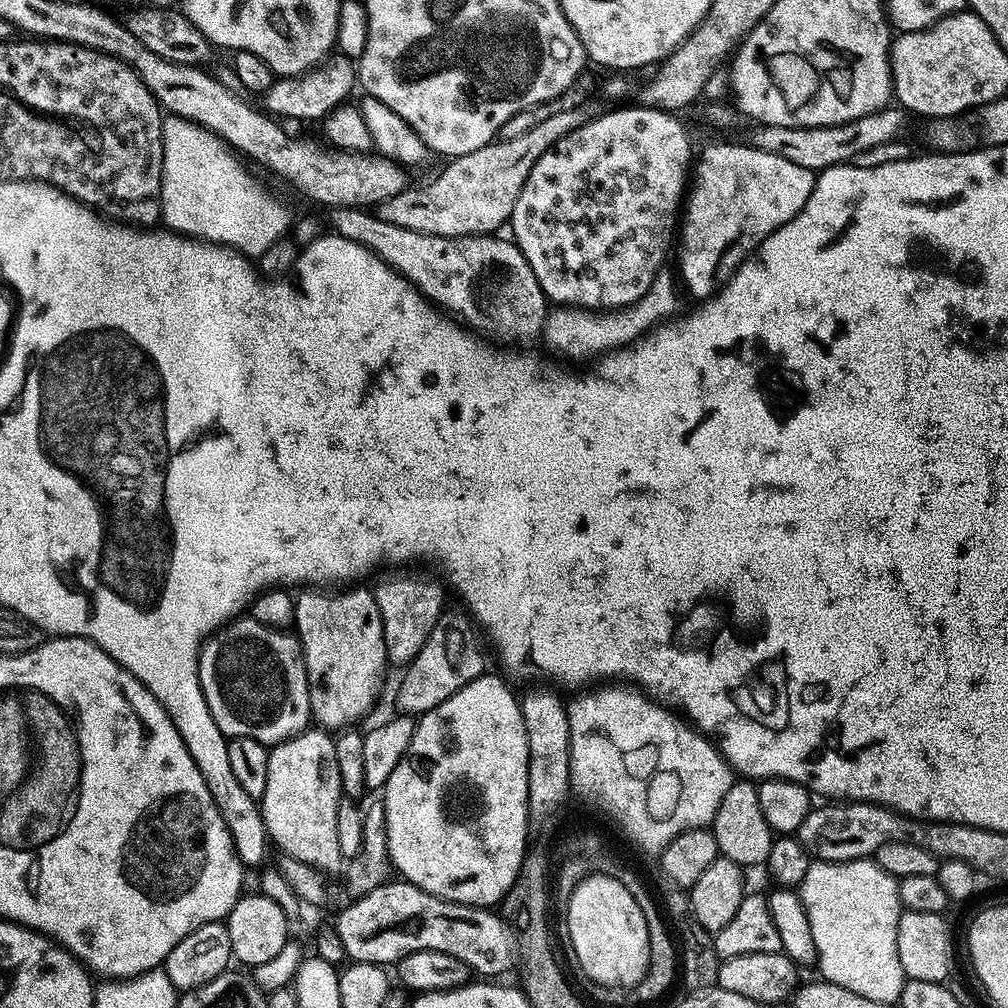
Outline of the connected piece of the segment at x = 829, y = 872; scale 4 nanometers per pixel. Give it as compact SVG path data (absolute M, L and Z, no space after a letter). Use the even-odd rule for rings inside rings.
M872 858L847 860L841 864L816 860L806 870L803 883L798 888L817 946L819 975L825 981L845 987L854 994L891 1006L899 1001L906 979L898 958L898 922L902 905L897 883L897 877L886 874Z

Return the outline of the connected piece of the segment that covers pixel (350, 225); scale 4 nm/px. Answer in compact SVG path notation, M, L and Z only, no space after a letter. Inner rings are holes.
M333 208L330 212L331 227L334 229L335 235L345 236L354 242L358 242L363 248L369 248L373 254L379 256L381 260L391 264L397 272L403 274L407 279L413 280L418 274L418 278L422 278L419 285L421 289L429 297L435 298L443 309L451 309L452 312L465 313L472 310L472 302L468 298L470 294L470 284L474 280L474 276L484 270L490 264L498 264L502 268L510 268L510 266L527 266L526 258L521 254L519 246L511 239L503 240L500 234L492 234L492 242L490 236L487 240L456 240L452 244L439 240L434 234L419 232L418 230L403 229L402 226L390 225L388 222L380 221L374 214L362 208ZM452 246L452 250L456 252L456 262L462 262L460 274L456 274L458 284L450 282L448 286L434 286L434 282L438 282L438 272L434 268L438 268L438 264L434 260L442 260L446 258L446 252ZM488 250L488 252L484 252ZM466 264L474 264L476 266L466 266Z

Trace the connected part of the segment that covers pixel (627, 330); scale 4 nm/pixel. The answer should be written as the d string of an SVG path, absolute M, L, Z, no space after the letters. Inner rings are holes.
M662 270L654 278L654 282L650 286L650 290L646 290L646 294L642 294L642 298L638 298L635 302L611 313L612 320L603 320L601 313L596 310L581 310L576 306L556 306L552 312L547 313L542 329L543 341L550 347L561 348L564 352L570 352L576 356L579 352L596 352L595 354L605 353L607 350L615 349L617 346L628 346L641 336L645 335L654 325L657 325L665 318L671 317L677 311L676 308L676 284L678 288L678 280L668 273L668 270Z

